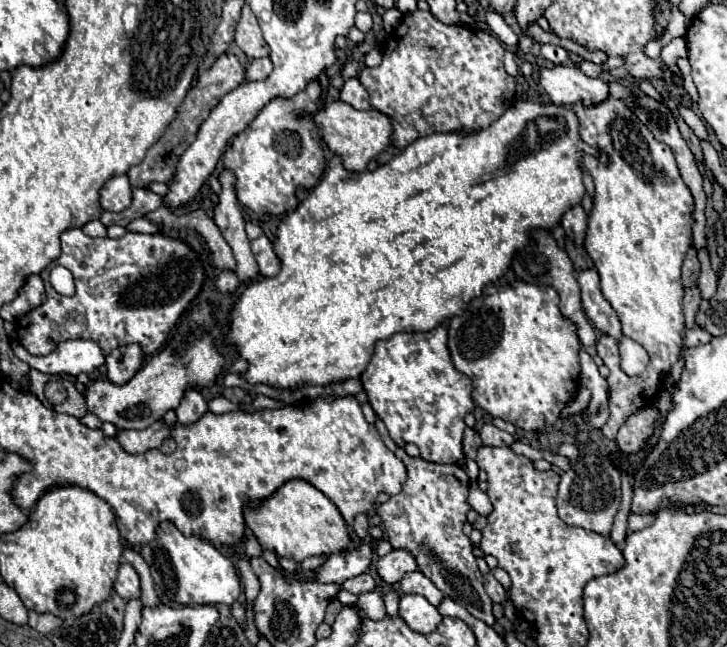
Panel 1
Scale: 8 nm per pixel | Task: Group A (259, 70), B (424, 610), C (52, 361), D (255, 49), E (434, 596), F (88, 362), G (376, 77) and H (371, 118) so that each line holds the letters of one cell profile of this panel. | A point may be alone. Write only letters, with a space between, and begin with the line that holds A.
A
B
C F
D
E
G
H

